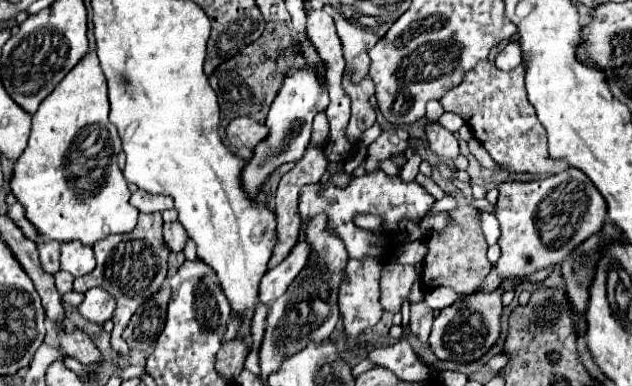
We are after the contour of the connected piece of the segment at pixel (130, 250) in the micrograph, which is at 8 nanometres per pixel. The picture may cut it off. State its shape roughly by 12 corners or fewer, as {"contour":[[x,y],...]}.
{"contour":[[161,212],[139,214],[131,232],[93,244],[95,270],[73,290],[115,298],[111,348],[167,278]]}

